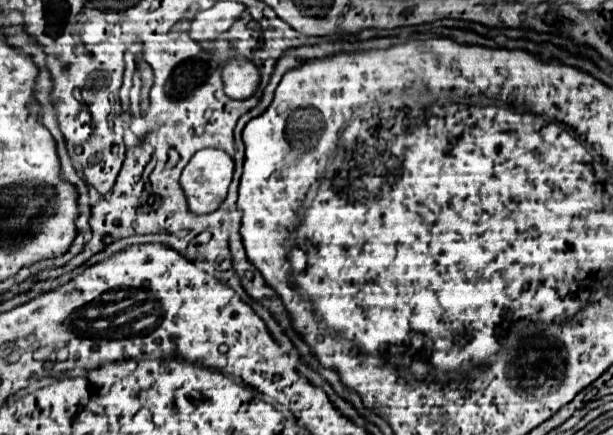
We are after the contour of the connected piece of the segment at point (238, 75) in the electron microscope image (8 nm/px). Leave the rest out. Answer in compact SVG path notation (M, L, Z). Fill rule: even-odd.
M242 56L228 60L222 76L224 76L224 90L228 92L230 98L236 98L236 100L244 100L252 96L260 80L256 66Z

